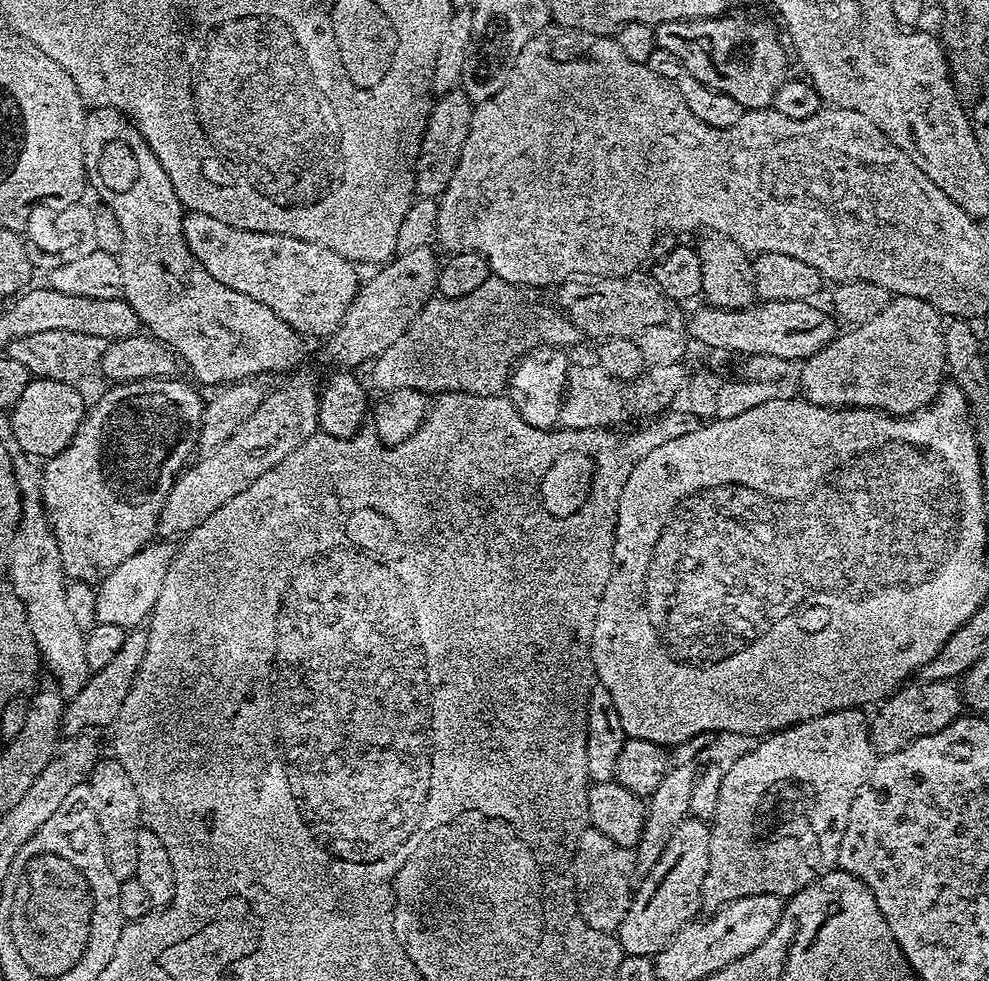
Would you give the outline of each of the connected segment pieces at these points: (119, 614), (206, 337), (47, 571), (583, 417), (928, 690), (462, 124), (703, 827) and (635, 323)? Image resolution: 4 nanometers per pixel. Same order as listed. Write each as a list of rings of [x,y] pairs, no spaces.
[[[160,538],[138,550],[138,554],[126,558],[126,562],[114,566],[114,570],[110,570],[110,574],[106,574],[104,579],[95,585],[96,622],[122,626],[125,630],[139,629],[151,616],[158,602],[158,594],[162,594],[162,582],[166,582],[166,574],[177,551],[177,545],[171,539]]]
[[[92,108],[84,117],[82,154],[87,179],[104,188],[100,192],[104,199],[101,201],[118,214],[118,226],[122,226],[122,250],[118,253],[120,273],[128,282],[132,282],[136,272],[144,275],[136,280],[136,288],[140,292],[127,293],[128,305],[152,336],[168,345],[185,365],[189,364],[193,381],[228,384],[231,380],[244,380],[247,376],[260,376],[263,372],[291,373],[301,367],[300,359],[304,356],[301,334],[262,302],[215,281],[191,252],[183,234],[186,209],[180,203],[166,170],[162,170],[162,162],[158,162],[142,133],[124,113],[116,108]]]
[[[17,451],[12,456],[12,469],[20,491],[20,524],[12,536],[6,576],[26,610],[26,622],[36,649],[40,651],[43,667],[49,668],[53,678],[60,680],[59,691],[71,698],[82,690],[82,686],[86,686],[94,671],[86,662],[86,632],[78,626],[78,622],[74,622],[70,609],[66,607],[66,577],[62,558],[40,497],[41,465],[27,452]]]
[[[680,364],[674,366],[649,367],[646,374],[641,374],[631,380],[620,380],[617,376],[612,376],[605,372],[603,367],[596,368],[576,368],[573,367],[568,374],[568,390],[564,394],[562,402],[562,414],[560,424],[565,428],[599,428],[601,430],[611,429],[612,424],[624,424],[627,420],[636,420],[639,416],[643,418],[655,418],[665,410],[673,407],[672,399],[676,395],[681,395],[686,384],[686,372],[684,376],[683,367]]]
[[[955,679],[915,683],[909,683],[907,686],[893,691],[875,709],[877,712],[871,713],[868,737],[877,757],[894,754],[894,750],[902,750],[906,746],[910,746],[910,742],[934,734],[945,728],[947,724],[953,724],[961,715],[962,688]]]
[[[460,90],[447,92],[431,105],[424,134],[420,137],[420,151],[414,161],[414,188],[421,197],[439,198],[446,186],[450,186],[450,178],[454,178],[454,170],[458,170],[458,158],[462,158],[462,146],[466,146],[473,111],[472,101]]]
[[[684,818],[677,823],[662,858],[639,881],[630,910],[622,918],[614,935],[620,941],[625,956],[655,957],[691,920],[701,915],[700,904],[705,903],[704,879],[710,866],[711,827],[705,821]]]
[[[633,274],[606,277],[585,282],[572,278],[559,289],[560,304],[569,322],[581,337],[589,336],[595,342],[606,340],[631,340],[638,338],[650,326],[658,326],[669,319],[670,301],[651,275]]]

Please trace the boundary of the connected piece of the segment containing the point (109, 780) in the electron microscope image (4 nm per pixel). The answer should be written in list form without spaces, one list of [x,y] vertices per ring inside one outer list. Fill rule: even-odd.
[[[101,758],[89,774],[86,788],[90,793],[92,809],[98,818],[98,826],[102,830],[110,874],[114,874],[116,880],[128,880],[136,875],[138,834],[142,827],[140,799],[134,781],[130,779],[130,774],[126,774],[126,766],[122,766],[122,762],[115,758]]]

